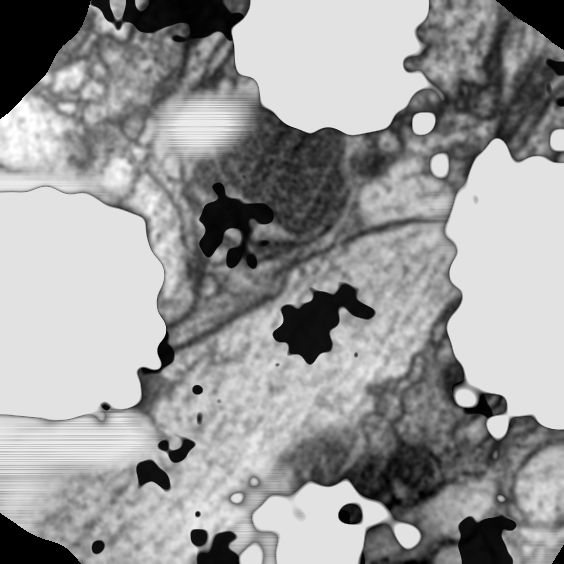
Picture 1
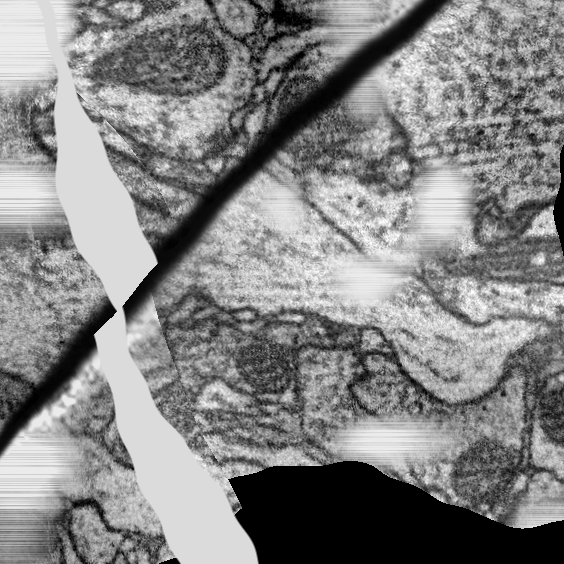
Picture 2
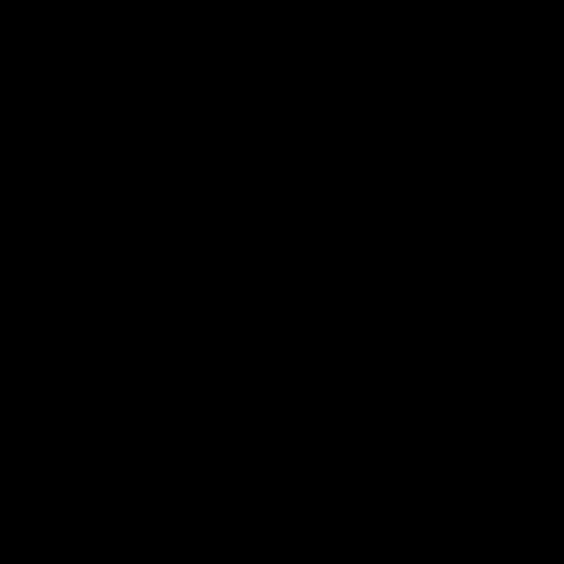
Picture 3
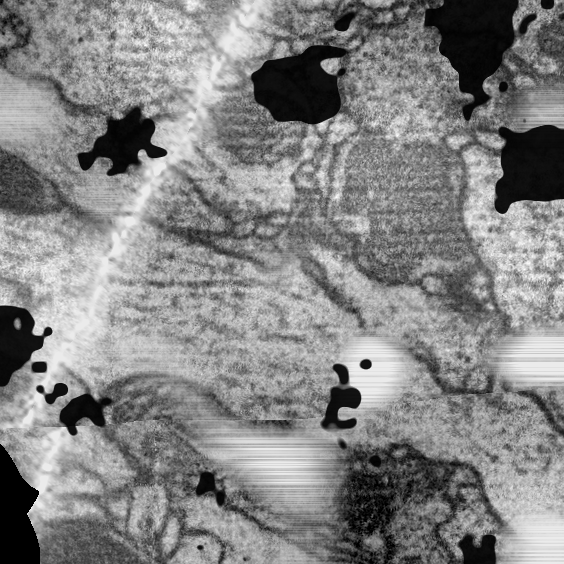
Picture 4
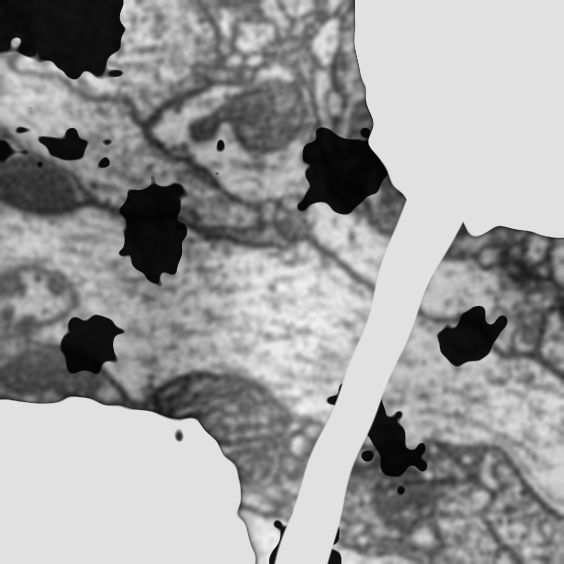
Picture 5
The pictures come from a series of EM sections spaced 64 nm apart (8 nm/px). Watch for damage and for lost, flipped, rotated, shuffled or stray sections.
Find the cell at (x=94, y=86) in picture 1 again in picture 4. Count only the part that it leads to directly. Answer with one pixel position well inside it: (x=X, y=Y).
(x=384, y=18)

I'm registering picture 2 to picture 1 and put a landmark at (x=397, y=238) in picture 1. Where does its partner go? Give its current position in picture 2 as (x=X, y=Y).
(x=331, y=238)

